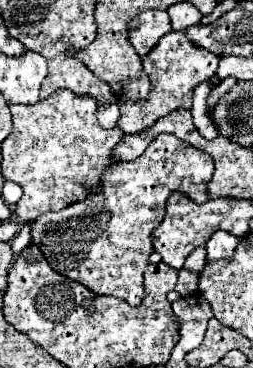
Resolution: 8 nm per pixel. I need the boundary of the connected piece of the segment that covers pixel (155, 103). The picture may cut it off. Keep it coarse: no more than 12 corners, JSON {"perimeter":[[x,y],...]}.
{"perimeter":[[166,33],[142,59],[148,99],[118,101],[118,127],[146,131],[192,107],[192,89],[214,77],[218,57]]}

